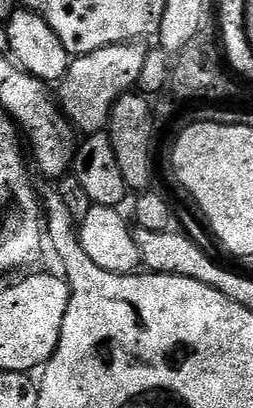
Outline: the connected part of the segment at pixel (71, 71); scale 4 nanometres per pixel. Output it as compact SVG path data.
M142 43L102 47L92 55L75 57L56 89L56 97L70 124L79 134L101 133L109 126L114 105L141 82L148 49Z

